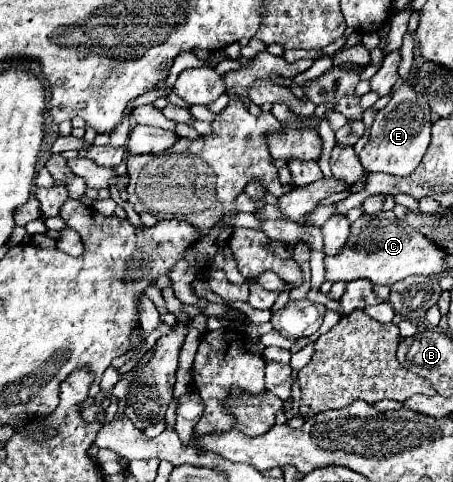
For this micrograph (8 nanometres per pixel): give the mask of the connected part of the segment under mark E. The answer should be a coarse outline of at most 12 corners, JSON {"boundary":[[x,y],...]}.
{"boundary":[[407,32],[403,84],[375,114],[359,152],[367,172],[409,176],[431,142],[429,104],[405,80]]}

